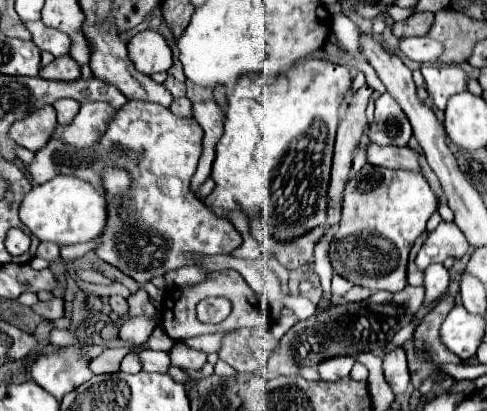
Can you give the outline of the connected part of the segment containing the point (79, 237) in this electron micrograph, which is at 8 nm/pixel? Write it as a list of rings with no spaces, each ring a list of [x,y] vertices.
[[[57,175],[55,179],[33,187],[25,195],[19,217],[41,241],[75,245],[91,241],[103,233],[103,227],[107,223],[107,203],[103,199],[103,193],[97,187],[91,187],[91,183],[73,175]]]

